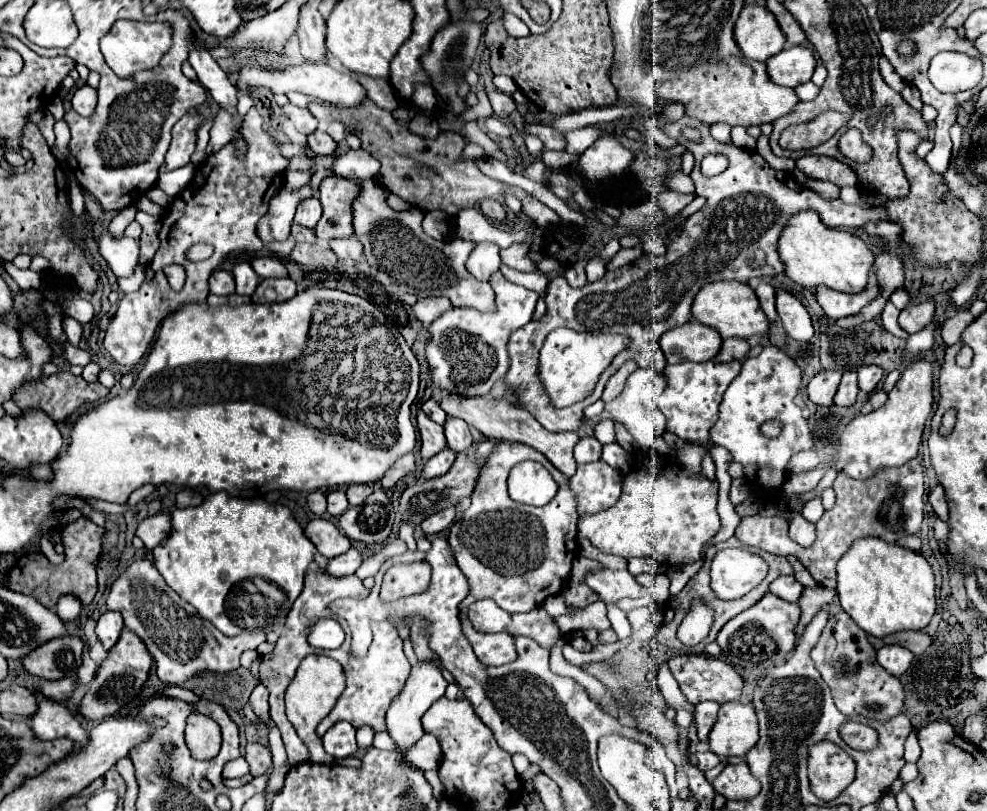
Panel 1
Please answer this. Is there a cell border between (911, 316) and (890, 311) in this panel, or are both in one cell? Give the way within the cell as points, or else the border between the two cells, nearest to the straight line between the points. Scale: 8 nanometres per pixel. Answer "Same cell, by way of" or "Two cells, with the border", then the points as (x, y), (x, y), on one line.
Two cells, with the border (901, 310), (900, 316), (898, 317), (898, 323), (900, 327), (902, 327), (902, 329), (906, 331), (906, 333), (910, 334)

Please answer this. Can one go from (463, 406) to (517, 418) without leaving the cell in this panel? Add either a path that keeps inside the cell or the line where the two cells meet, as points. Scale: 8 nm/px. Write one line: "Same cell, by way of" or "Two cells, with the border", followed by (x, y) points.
Same cell, by way of (491, 411)

